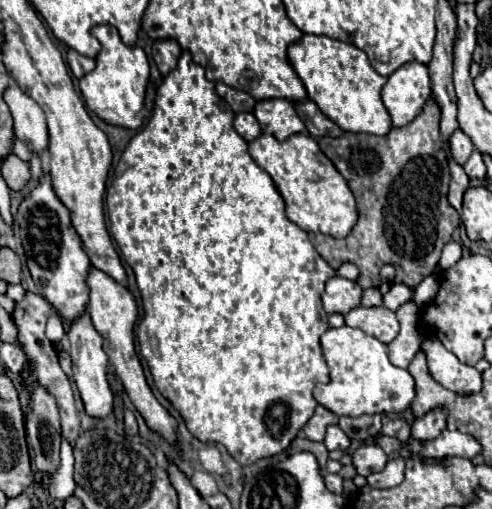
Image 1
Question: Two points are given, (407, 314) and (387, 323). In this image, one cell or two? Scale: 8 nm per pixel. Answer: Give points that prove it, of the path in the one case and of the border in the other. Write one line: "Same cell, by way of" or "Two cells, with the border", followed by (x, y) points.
Two cells, with the border (388, 345), (389, 342), (392, 342), (397, 337), (397, 334), (399, 334), (400, 332), (400, 324), (397, 320), (395, 312)

